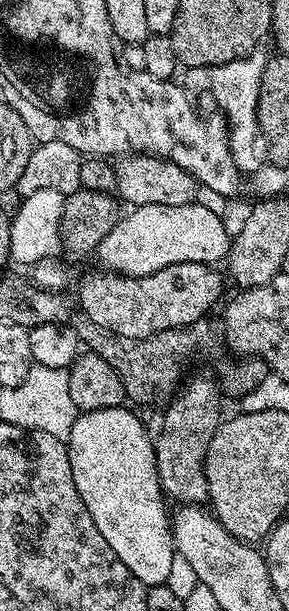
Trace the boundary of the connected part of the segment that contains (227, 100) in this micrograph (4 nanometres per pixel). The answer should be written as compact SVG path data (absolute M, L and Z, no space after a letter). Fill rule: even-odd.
M252 53L246 59L229 61L231 67L227 67L227 75L223 75L223 71L207 71L207 75L211 75L211 87L215 87L210 98L223 110L224 117L222 116L222 118L225 120L228 130L227 140L231 146L233 161L240 173L260 171L268 162L267 142L263 140L263 135L259 132L259 122L257 121L259 78L263 76L268 56L259 54Z

